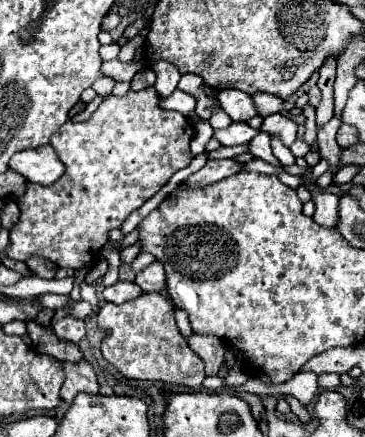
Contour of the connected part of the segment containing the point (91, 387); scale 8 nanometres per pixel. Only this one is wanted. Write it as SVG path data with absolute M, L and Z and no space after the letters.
M80 359L76 363L72 361L60 361L62 369L64 369L64 383L62 383L62 391L60 397L66 403L72 403L72 399L76 397L76 393L86 391L86 393L98 393L98 381L96 381L96 373L92 369L92 365L86 359Z

